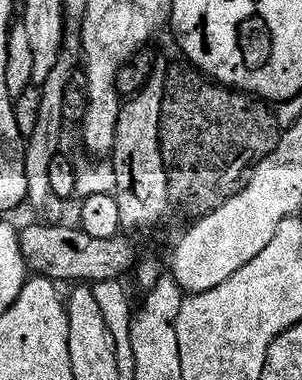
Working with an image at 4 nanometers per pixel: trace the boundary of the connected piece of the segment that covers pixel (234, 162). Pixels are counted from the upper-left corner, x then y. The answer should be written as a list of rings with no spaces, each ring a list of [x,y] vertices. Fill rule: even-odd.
[[[187,64],[169,68],[167,75],[160,146],[166,167],[168,199],[192,219],[199,219],[218,211],[222,203],[240,192],[256,165],[278,147],[282,126],[269,102],[251,93],[218,85]]]

